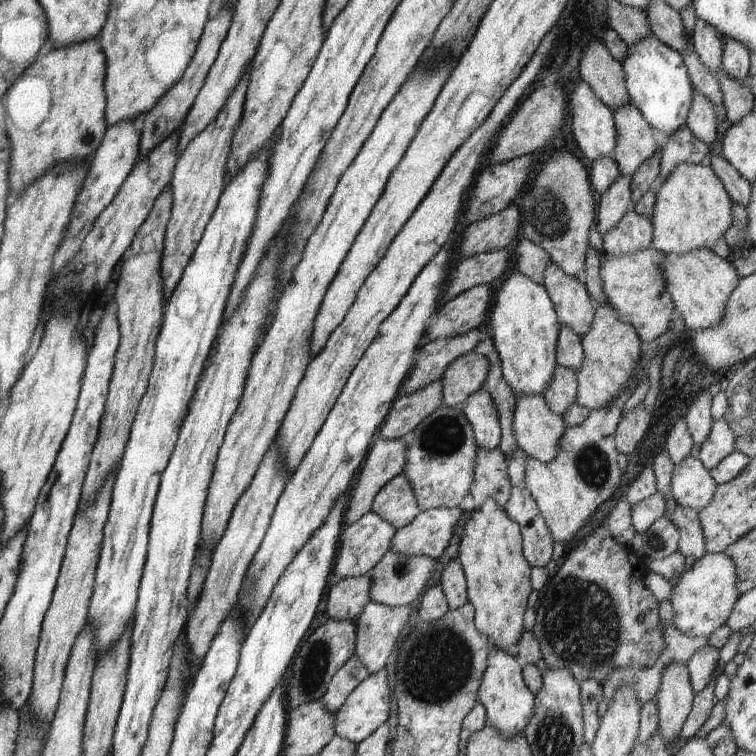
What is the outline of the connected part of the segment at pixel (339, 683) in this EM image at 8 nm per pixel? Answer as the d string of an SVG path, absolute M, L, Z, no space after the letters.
M350 657L330 680L321 703L329 713L338 712L350 693L369 675L369 670L357 659Z

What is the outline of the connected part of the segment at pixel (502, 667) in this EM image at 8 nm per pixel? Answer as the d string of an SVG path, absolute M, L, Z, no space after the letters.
M493 647L487 658L487 667L478 689L478 698L485 708L486 722L497 728L503 737L524 735L530 717L533 715L535 696L524 682L520 665L515 655Z

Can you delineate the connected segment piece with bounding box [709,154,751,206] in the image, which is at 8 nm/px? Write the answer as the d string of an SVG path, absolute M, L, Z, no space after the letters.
M714 154L709 167L722 181L722 186L727 190L734 202L746 206L751 197L751 184L742 178L742 175L722 156Z

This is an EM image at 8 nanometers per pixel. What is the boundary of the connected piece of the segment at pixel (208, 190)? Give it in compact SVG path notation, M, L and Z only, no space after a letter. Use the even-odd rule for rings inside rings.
M250 64L238 86L231 92L224 108L216 120L210 123L179 156L176 163L170 188L173 205L166 227L164 248L160 263L163 300L168 302L174 289L182 278L186 265L190 262L206 225L216 210L222 191L225 189L225 166L230 152L231 142L242 118L242 111L249 83Z

